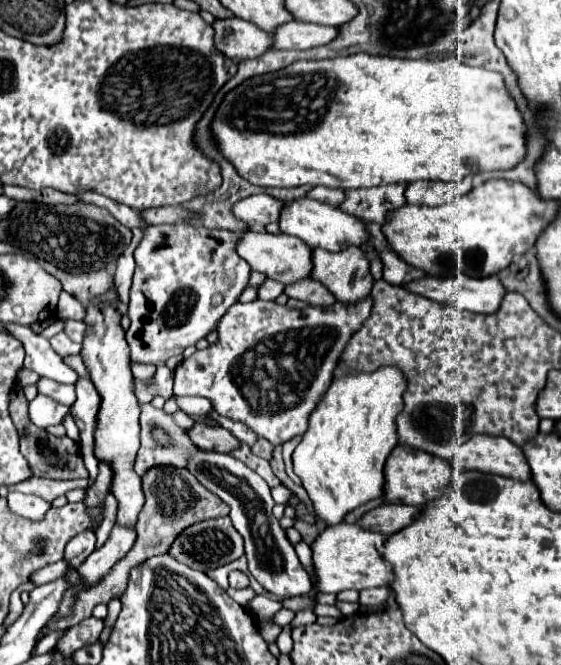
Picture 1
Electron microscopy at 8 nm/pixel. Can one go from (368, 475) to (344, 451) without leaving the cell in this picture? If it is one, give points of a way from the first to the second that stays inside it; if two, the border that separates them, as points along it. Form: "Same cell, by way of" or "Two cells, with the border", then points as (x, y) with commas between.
Same cell, by way of (362, 475)

